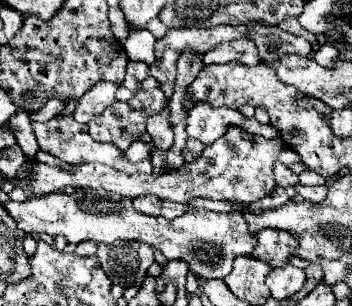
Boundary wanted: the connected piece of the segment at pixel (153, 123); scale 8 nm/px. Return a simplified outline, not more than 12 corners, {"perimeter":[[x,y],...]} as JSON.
{"perimeter":[[168,108],[146,122],[152,144],[168,150],[172,128]]}

